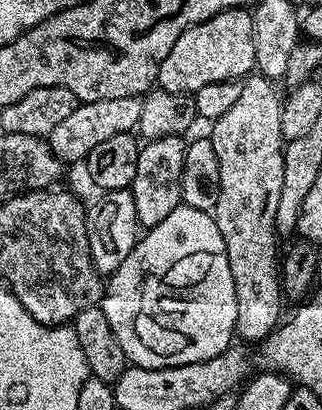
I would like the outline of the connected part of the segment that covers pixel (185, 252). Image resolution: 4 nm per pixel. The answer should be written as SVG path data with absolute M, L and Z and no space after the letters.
M181 203L169 211L161 223L150 226L138 238L125 261L110 274L101 308L128 362L140 369L168 369L185 363L201 363L232 348L231 337L236 336L237 291L233 271L229 271L225 239L214 216Z

